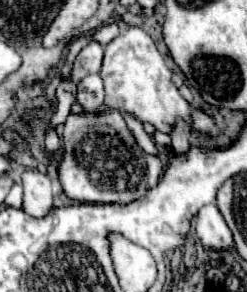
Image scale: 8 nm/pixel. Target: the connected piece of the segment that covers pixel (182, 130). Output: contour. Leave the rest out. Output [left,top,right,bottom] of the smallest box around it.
[172,120,190,154]

